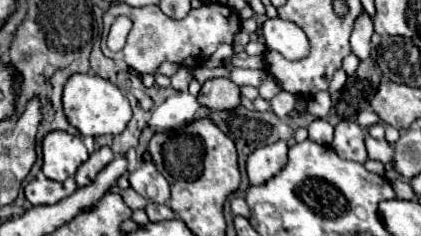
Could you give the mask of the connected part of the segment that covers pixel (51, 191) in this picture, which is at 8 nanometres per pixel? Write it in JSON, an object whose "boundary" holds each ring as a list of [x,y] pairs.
{"boundary":[[[37,177],[25,187],[25,197],[31,205],[53,205],[59,203],[61,199],[69,197],[77,189],[77,183],[73,177],[67,181],[51,181],[45,177]]]}

